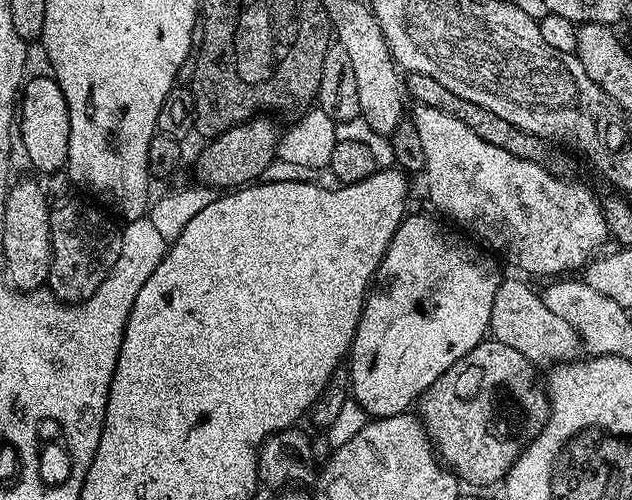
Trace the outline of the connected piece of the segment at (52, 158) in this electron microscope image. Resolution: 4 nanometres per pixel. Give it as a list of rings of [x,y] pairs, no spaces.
[[[31,75],[25,81],[20,92],[20,119],[16,128],[22,131],[22,148],[32,167],[38,172],[61,173],[68,158],[68,106],[57,80],[53,75],[45,75]]]

